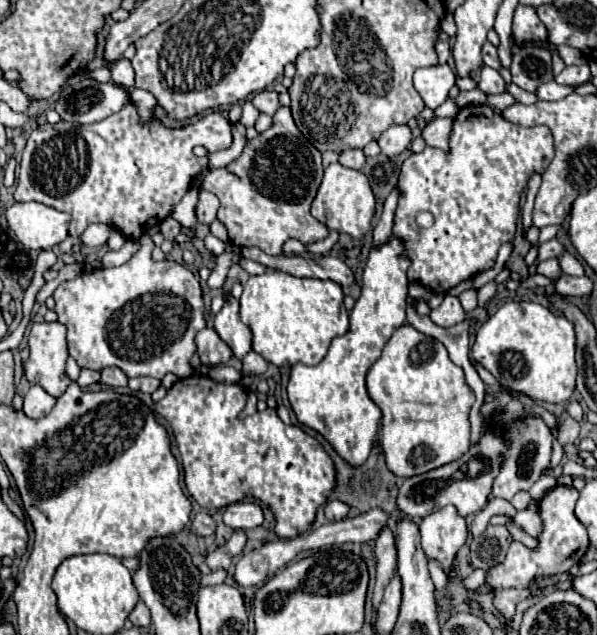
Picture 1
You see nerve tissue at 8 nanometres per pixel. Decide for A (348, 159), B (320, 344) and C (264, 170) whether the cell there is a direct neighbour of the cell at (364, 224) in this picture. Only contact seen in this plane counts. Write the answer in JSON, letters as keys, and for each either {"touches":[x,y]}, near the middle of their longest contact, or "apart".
{"A":{"touches":[347,167]},"B":"apart","C":{"touches":[313,200]}}

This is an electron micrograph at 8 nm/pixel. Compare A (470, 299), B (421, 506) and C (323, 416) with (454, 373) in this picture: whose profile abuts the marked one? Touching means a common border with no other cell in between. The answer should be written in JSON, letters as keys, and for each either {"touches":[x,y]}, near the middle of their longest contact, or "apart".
{"A":"apart","B":{"touches":[439,467]},"C":{"touches":[367,374]}}

